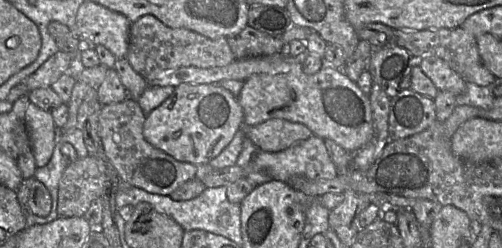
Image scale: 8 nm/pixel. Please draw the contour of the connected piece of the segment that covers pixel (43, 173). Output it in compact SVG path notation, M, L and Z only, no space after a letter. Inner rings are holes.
M63 141L57 142L53 155L47 165L37 167L34 177L42 182L49 190L52 198L52 209L48 216L40 217L32 213L28 213L28 225L46 224L59 218L58 209L58 189L59 182L64 170L68 166L68 161L62 154L60 147Z

